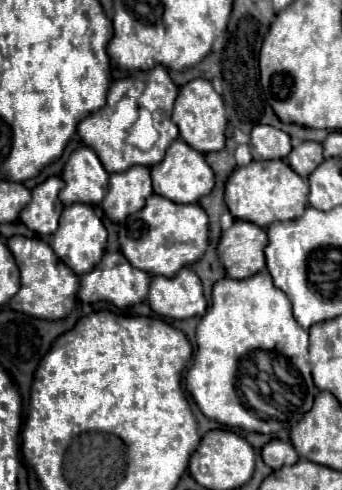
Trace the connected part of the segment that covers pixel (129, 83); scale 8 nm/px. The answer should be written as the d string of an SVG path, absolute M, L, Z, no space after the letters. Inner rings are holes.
M155 66L153 70L137 72L133 76L115 80L109 88L107 104L103 108L95 110L93 114L89 114L87 118L83 118L77 126L77 132L83 140L83 144L87 144L89 148L95 150L95 154L99 156L99 160L101 160L103 168L107 168L107 172L123 172L135 164L143 164L143 166L151 168L159 160L163 160L163 152L167 150L167 144L171 144L171 140L179 138L179 130L171 120L173 102L175 102L177 94L179 94L179 88L173 84L173 80L169 78L169 74L163 66ZM139 108L147 108L153 114L155 128L159 132L159 140L153 144L151 150L139 150L137 146L127 142L129 126L133 126L137 122Z

